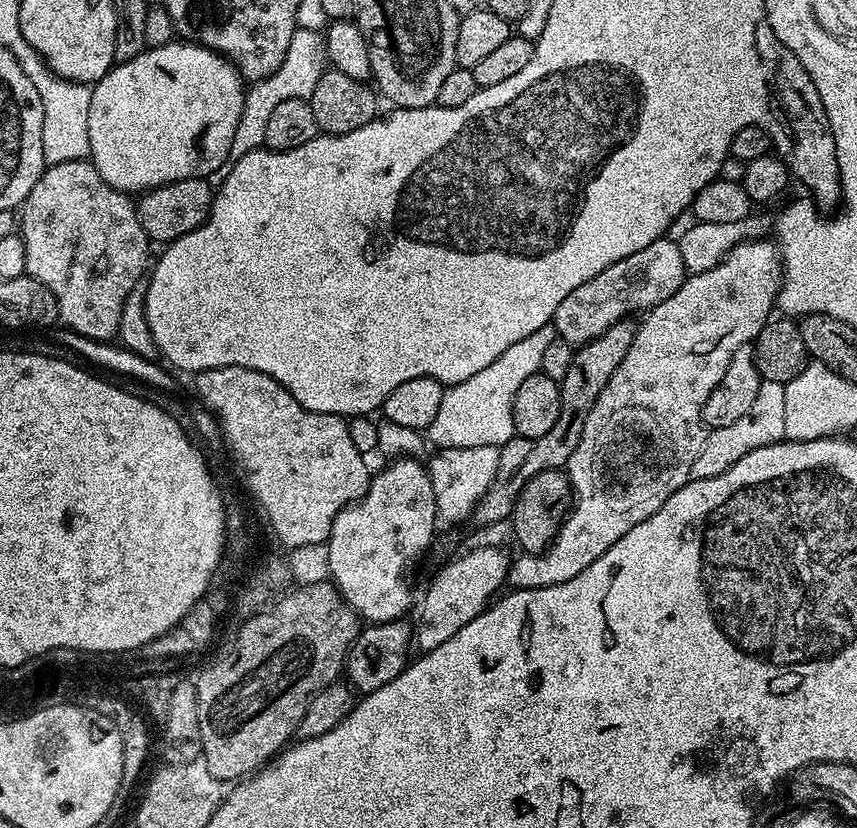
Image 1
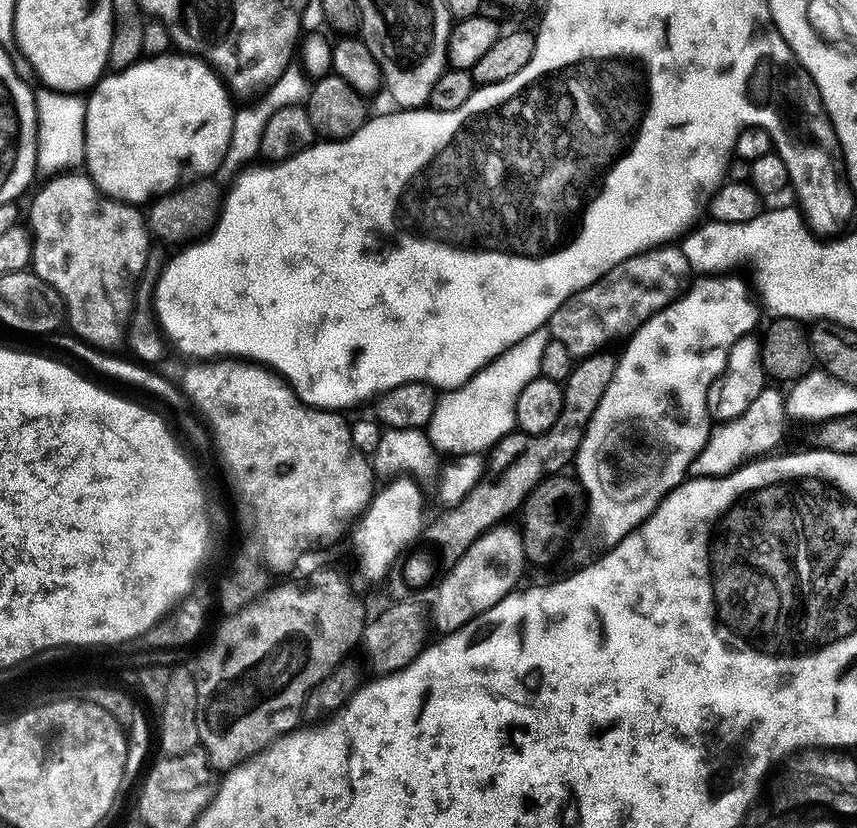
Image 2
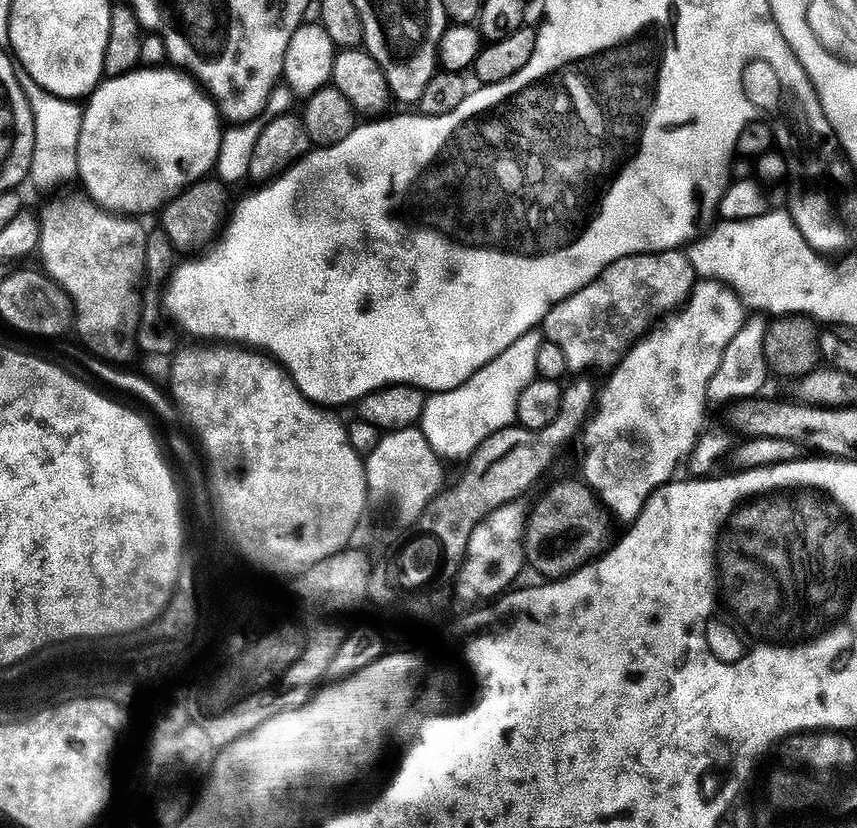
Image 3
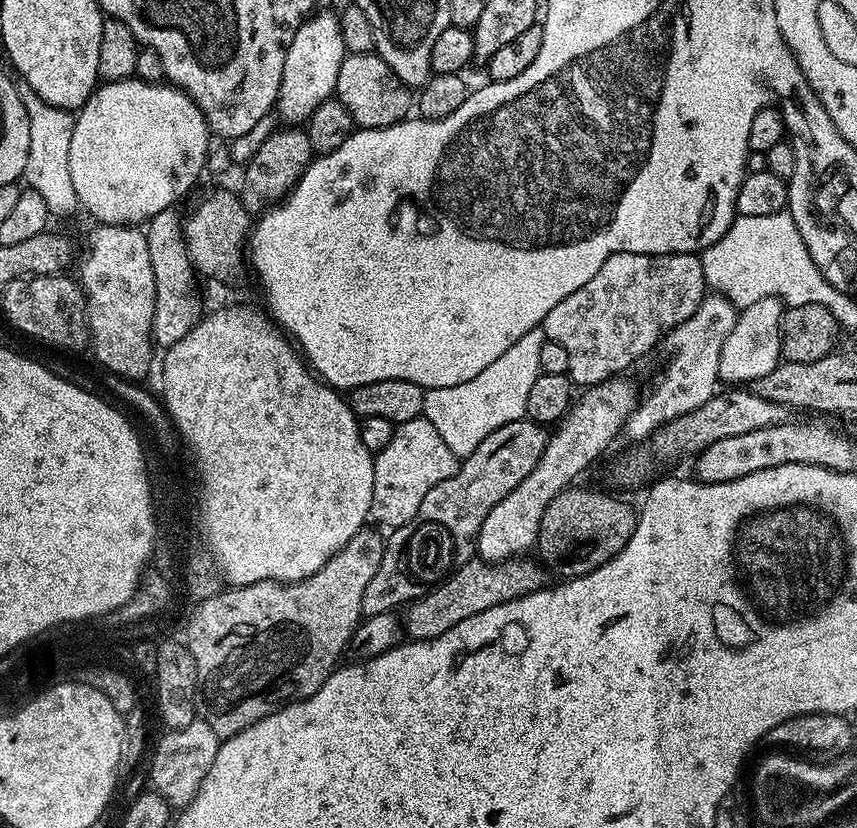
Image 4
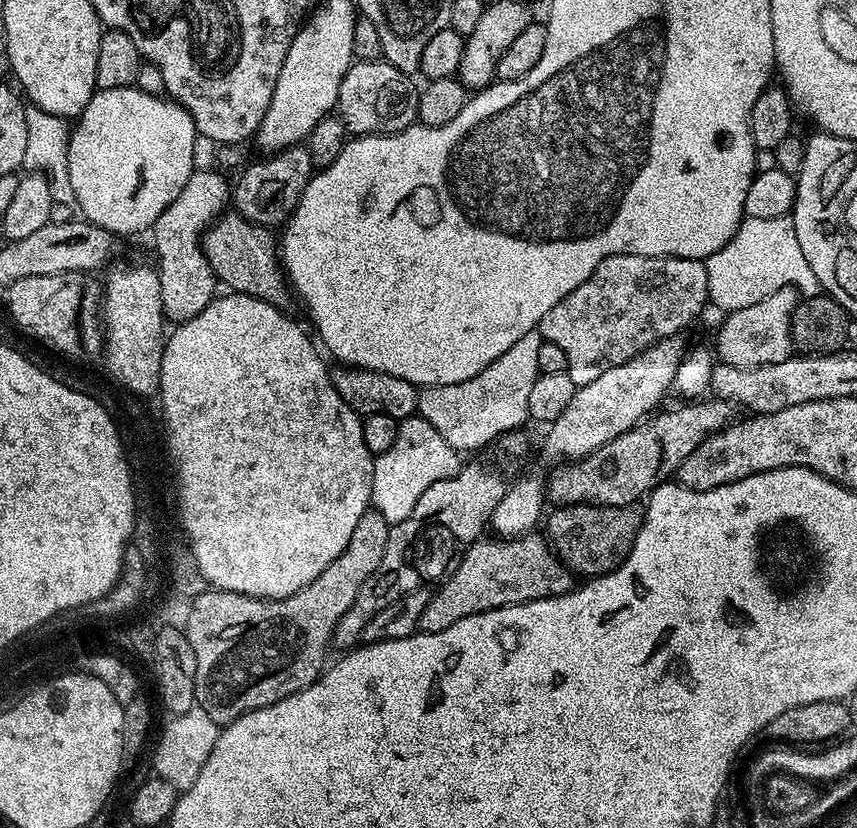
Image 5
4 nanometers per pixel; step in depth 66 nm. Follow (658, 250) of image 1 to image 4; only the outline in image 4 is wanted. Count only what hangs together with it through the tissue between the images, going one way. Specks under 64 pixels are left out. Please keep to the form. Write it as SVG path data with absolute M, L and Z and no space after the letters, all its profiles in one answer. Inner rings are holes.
M616 252L610 258L606 258L606 262L602 262L598 274L594 274L594 278L590 278L590 282L586 282L586 286L578 286L578 290L574 290L574 294L570 294L570 298L562 298L562 302L558 302L558 306L554 306L554 310L550 310L550 314L546 314L542 327L547 339L558 342L558 346L563 346L566 354L570 354L568 376L573 385L591 386L627 373L624 371L635 360L642 359L659 340L661 343L672 329L678 327L682 322L686 322L686 318L690 318L694 314L694 310L698 310L698 306L704 301L705 295L706 285L699 255L691 252L671 252L670 254L654 254L651 256L650 254L634 254L633 252Z

